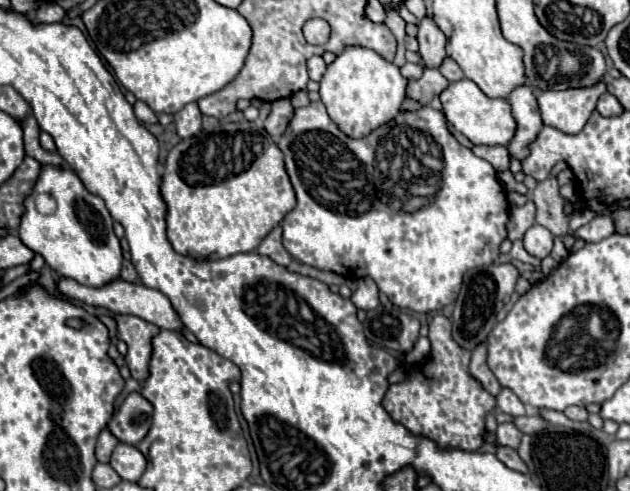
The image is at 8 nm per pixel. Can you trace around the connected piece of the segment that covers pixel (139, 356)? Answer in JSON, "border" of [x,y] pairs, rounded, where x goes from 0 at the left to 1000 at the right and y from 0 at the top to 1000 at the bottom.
{"border":[[[183,642],[183,654],[186,654],[186,686],[195,690],[205,707],[198,727],[202,727],[208,764],[221,780],[227,780],[230,768],[237,764],[237,735],[240,735],[240,715],[243,715],[240,690],[256,670],[214,642]]]}

